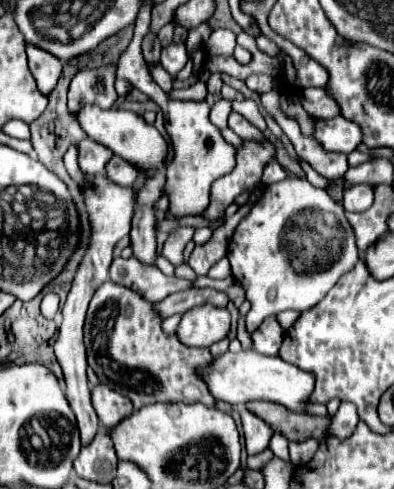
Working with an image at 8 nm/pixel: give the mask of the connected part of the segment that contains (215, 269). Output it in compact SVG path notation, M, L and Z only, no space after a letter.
M227 256L223 257L218 262L215 262L207 274L209 278L227 278L231 276L231 266Z

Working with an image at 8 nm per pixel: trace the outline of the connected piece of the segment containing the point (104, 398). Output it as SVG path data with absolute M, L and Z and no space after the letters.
M103 384L93 388L93 408L99 416L99 422L109 430L133 412L133 404L129 402L129 398L117 394L115 390L109 390Z

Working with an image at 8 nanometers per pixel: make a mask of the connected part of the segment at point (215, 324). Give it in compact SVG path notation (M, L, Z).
M195 306L183 314L177 334L185 346L205 346L227 338L231 328L231 316L225 308Z

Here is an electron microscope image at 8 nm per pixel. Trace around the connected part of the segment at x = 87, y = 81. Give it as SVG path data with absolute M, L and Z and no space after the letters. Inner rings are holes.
M107 64L97 70L79 70L69 84L69 110L77 114L85 102L99 104L101 108L113 106L117 100L115 78L117 64Z

